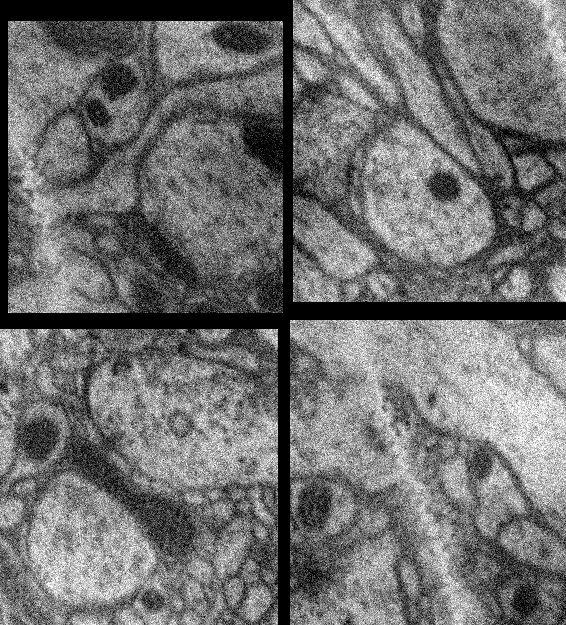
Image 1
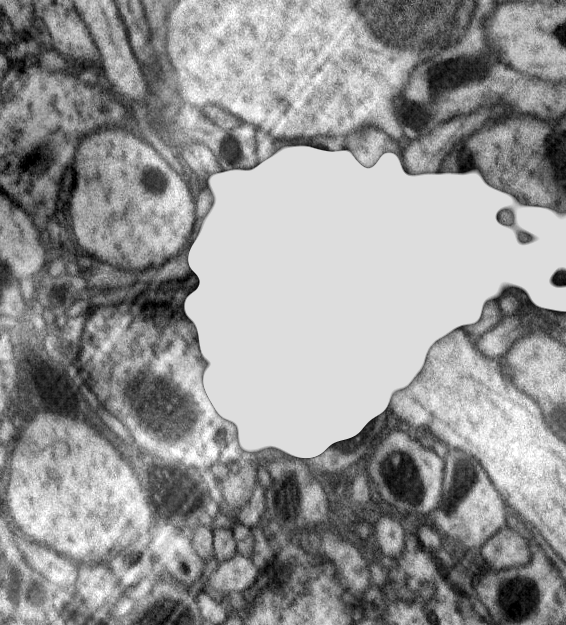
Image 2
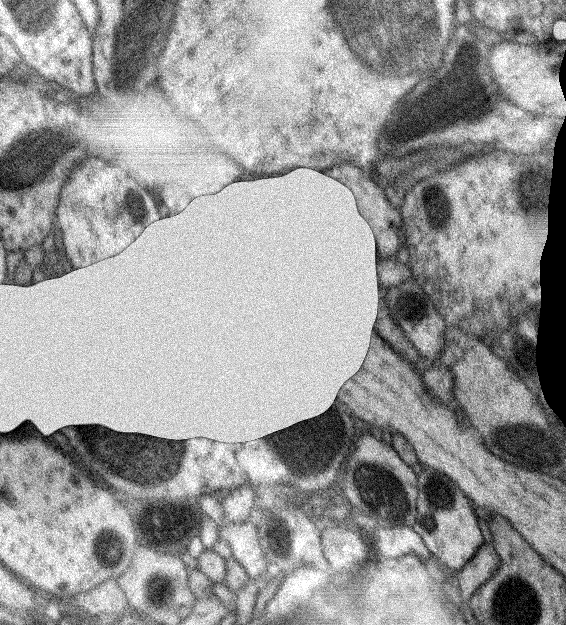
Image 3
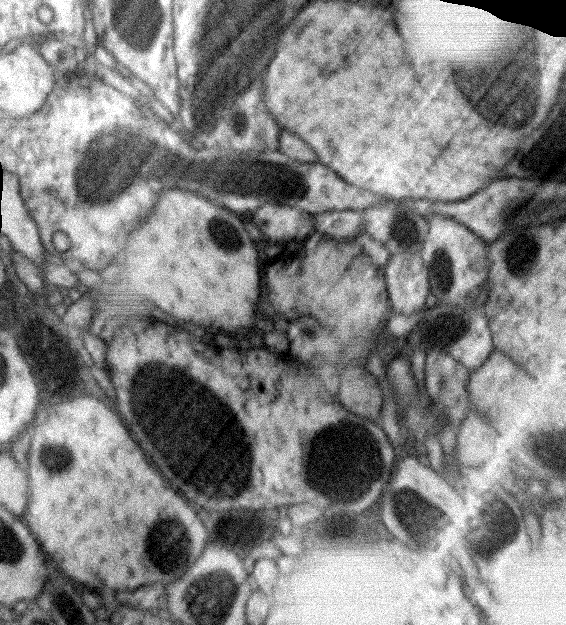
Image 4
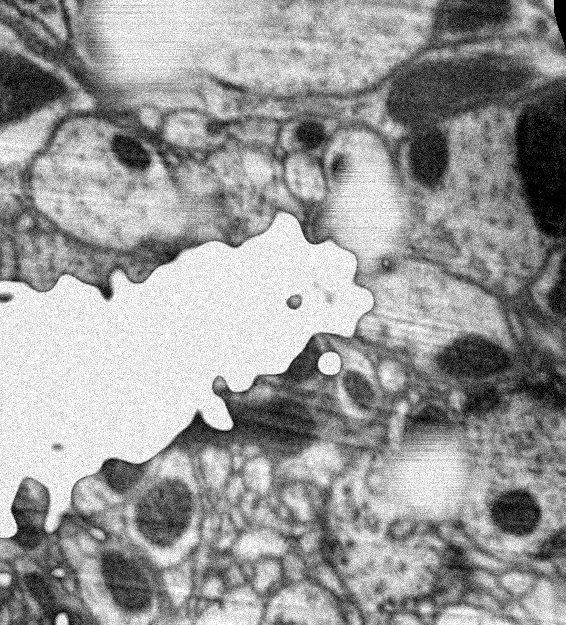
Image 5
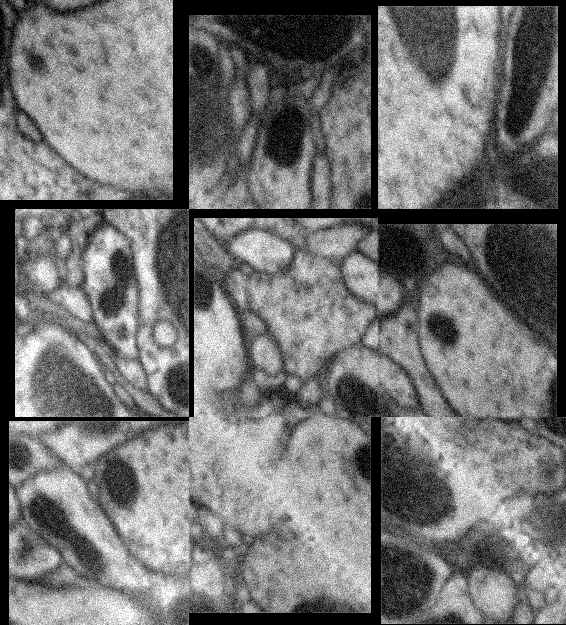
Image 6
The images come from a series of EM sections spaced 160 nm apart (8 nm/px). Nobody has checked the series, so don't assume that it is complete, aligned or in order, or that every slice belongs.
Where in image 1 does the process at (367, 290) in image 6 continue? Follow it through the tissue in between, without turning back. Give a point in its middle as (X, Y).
(85, 273)

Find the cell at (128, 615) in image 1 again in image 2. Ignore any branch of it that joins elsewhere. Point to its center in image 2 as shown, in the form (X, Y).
(97, 585)

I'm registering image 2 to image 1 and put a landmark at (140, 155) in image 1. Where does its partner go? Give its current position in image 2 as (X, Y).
(432, 141)

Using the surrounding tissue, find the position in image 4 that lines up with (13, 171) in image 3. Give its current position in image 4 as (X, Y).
(81, 188)

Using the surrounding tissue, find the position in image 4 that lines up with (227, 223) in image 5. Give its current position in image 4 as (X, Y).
(306, 325)

